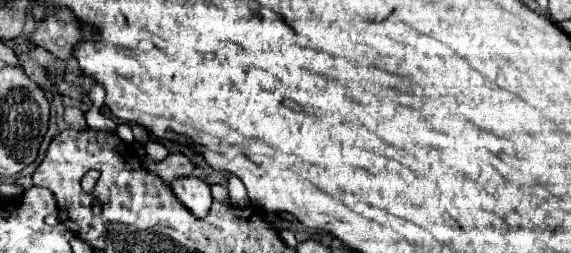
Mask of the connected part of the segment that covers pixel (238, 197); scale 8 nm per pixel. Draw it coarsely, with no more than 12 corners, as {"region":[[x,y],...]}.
{"region":[[228,176],[232,206],[248,206],[250,198],[238,178]]}

